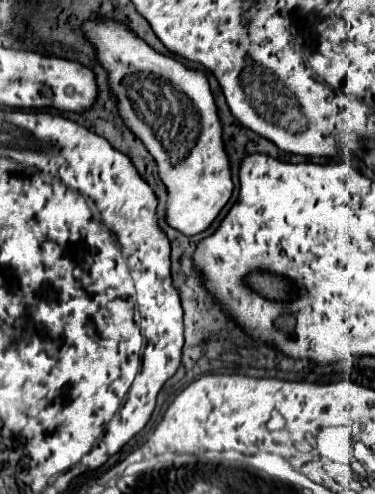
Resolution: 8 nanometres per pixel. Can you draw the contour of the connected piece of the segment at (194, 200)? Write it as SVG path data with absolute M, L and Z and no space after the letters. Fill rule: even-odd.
M86 22L84 30L98 50L98 60L108 70L110 86L118 96L120 116L158 162L160 178L170 196L168 224L188 236L204 232L234 192L222 122L206 76L170 56L158 54L120 22ZM128 76L130 90L126 84Z

